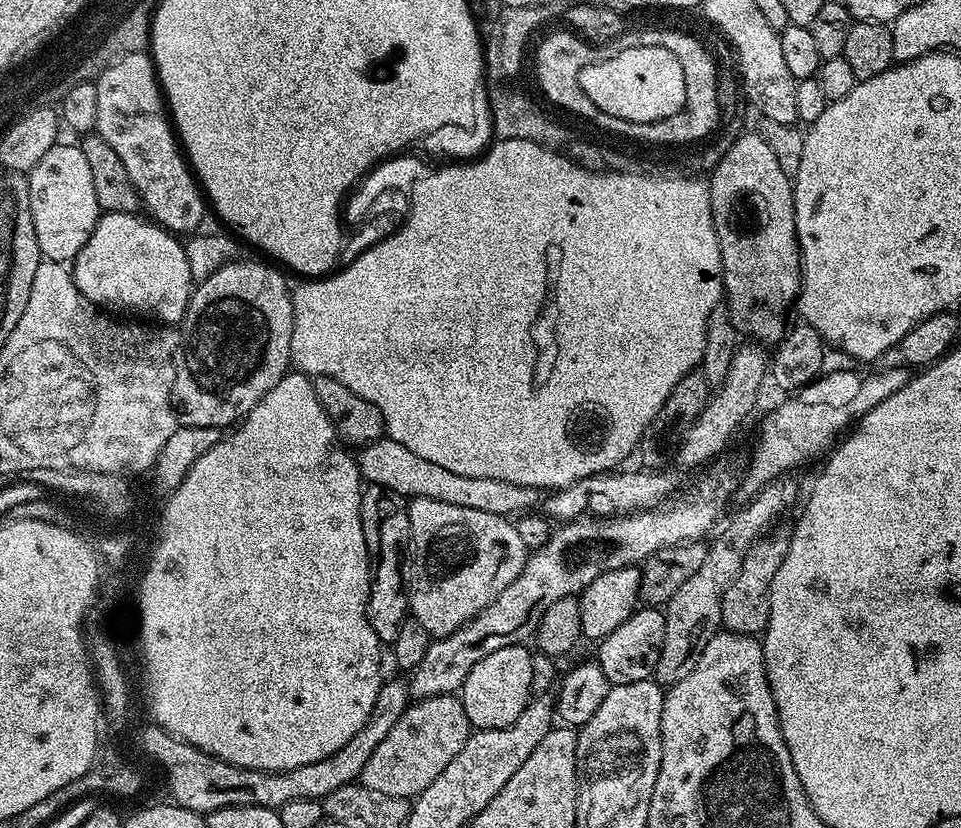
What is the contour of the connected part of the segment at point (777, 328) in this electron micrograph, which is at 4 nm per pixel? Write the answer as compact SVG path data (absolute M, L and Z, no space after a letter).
M742 133L711 170L708 178L711 214L722 254L723 282L729 320L739 333L750 334L761 343L779 343L786 331L783 314L786 306L799 297L802 287L800 244L797 242L796 211L793 206L793 181L785 174L774 150L761 133Z

